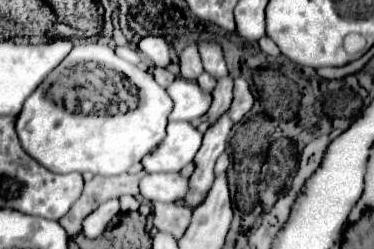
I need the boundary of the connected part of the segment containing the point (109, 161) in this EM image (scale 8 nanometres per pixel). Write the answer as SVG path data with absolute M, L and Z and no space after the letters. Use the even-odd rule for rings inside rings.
M74 50L60 66L56 66L24 102L24 108L16 120L18 138L22 148L54 174L124 174L132 164L140 162L142 156L150 154L150 150L154 150L166 136L166 118L174 106L172 98L166 88L156 84L150 72L138 70L136 66L124 62L120 72L138 90L138 96L134 98L136 102L130 100L130 104L120 104L128 108L112 110L114 94L112 104L100 104L96 92L90 90L92 82L86 78L86 72L84 60L80 60L80 50Z

